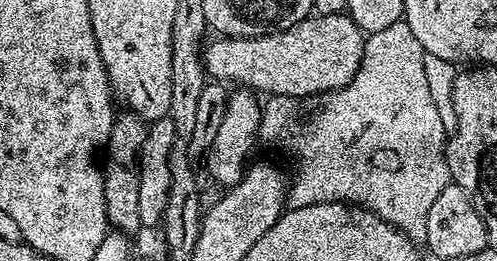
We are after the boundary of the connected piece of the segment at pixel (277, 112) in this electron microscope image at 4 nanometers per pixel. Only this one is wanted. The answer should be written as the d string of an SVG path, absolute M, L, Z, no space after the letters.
M402 21L391 25L387 29L379 29L372 32L366 38L365 48L361 54L361 64L353 80L345 87L338 89L338 91L326 94L324 96L325 104L322 105L321 111L315 112L306 123L293 127L294 100L282 95L274 95L264 100L261 113L261 135L269 139L289 139L289 151L291 154L297 155L293 159L293 175L291 171L291 182L287 187L287 203L290 208L323 205L324 203L348 203L364 207L365 210L375 213L380 219L391 224L391 226L398 227L414 243L418 245L424 244L425 230L427 229L427 212L431 210L435 197L439 197L439 193L443 193L445 186L451 182L449 178L449 166L445 160L447 131L438 116L438 110L435 109L434 100L430 94L430 86L427 85L426 70L423 69L424 55L425 50L423 49L423 45L419 45L415 33L411 33L411 29Z

